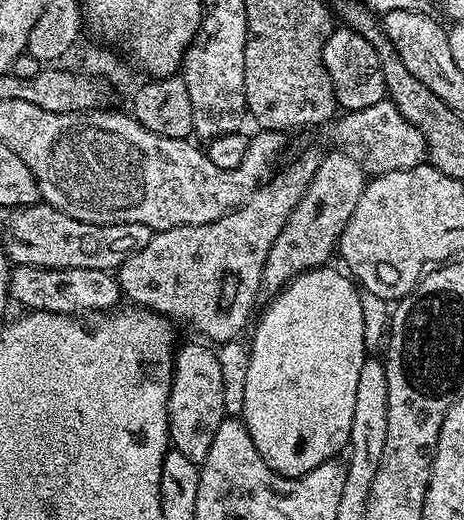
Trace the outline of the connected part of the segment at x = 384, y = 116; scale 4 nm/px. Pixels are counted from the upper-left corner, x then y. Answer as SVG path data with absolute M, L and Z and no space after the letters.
M388 98L377 101L377 105L369 105L369 109L340 114L330 124L329 130L332 137L339 142L336 144L352 143L353 146L360 147L366 170L375 175L408 171L420 166L427 159L427 146L425 137L421 137L421 129L417 129L417 125L409 125L409 121L401 117L397 105L393 105Z

